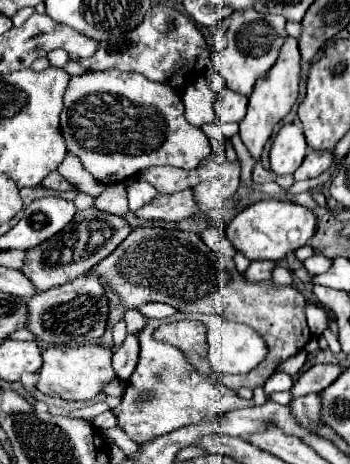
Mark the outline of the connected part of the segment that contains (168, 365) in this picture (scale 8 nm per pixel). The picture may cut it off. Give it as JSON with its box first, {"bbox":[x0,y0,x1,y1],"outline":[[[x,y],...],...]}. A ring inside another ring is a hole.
{"bbox":[115,320,253,444],"outline":[[[147,320],[147,326],[137,334],[141,346],[139,364],[131,378],[127,380],[127,388],[123,392],[121,404],[115,410],[119,428],[123,428],[125,434],[137,444],[144,444],[189,424],[199,424],[211,416],[223,416],[233,408],[253,406],[253,400],[237,398],[235,392],[231,392],[221,382],[222,375],[241,376],[241,374],[219,374],[220,382],[213,382],[211,376],[197,374],[177,348],[153,340],[151,338],[153,330],[165,322],[169,320]],[[141,392],[153,392],[153,396],[149,396],[149,400],[137,400]]]}

